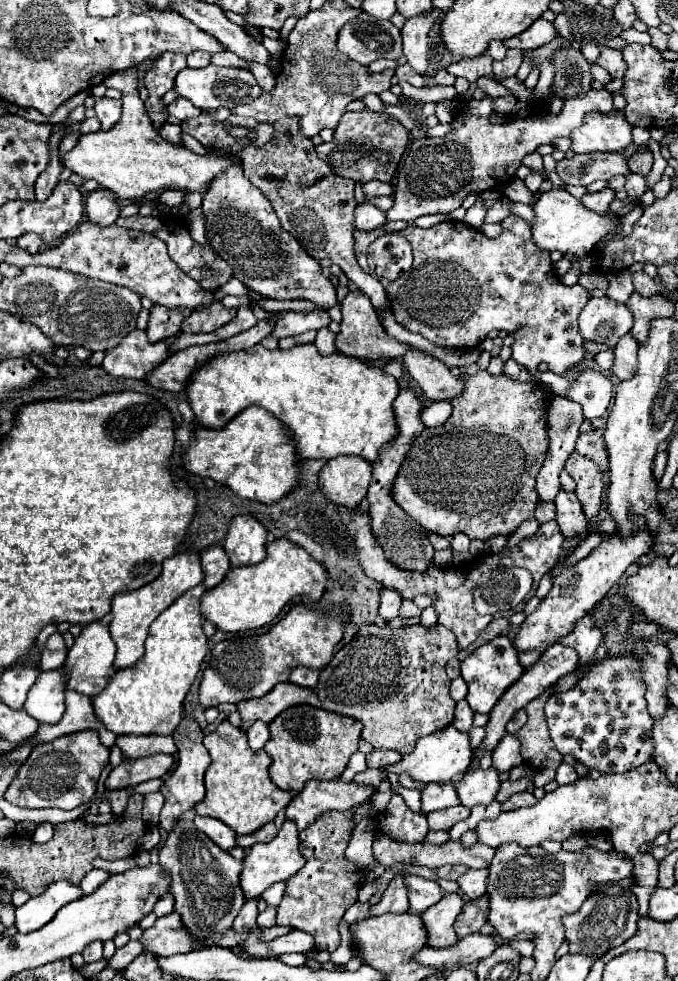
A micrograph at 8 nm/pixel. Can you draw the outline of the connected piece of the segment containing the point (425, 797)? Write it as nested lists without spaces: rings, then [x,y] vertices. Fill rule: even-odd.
[[[452,781],[430,783],[422,791],[422,807],[432,807],[432,809],[422,809],[424,813],[436,811],[438,807],[446,809],[446,807],[452,807],[452,805],[458,805],[458,803],[460,803],[458,801],[458,793],[456,793]]]

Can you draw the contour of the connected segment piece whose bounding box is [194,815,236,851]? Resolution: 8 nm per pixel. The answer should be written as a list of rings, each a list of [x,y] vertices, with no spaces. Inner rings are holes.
[[[196,815],[194,825],[196,825],[200,831],[204,831],[218,847],[222,847],[222,849],[226,849],[226,851],[236,847],[236,831],[234,831],[232,827],[228,827],[224,821]]]

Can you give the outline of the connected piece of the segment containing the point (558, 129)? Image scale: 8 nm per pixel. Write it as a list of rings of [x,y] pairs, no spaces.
[[[608,91],[584,93],[578,99],[566,99],[564,109],[558,115],[548,115],[540,107],[532,107],[526,119],[514,115],[504,117],[502,123],[490,123],[490,117],[466,117],[456,115],[456,131],[446,137],[416,139],[408,147],[402,169],[398,169],[394,187],[394,207],[386,213],[390,221],[414,221],[422,215],[450,213],[458,209],[466,195],[482,193],[492,187],[506,185],[514,179],[522,159],[534,153],[542,143],[552,143],[556,137],[568,137],[582,125],[588,111],[612,111],[612,95]]]

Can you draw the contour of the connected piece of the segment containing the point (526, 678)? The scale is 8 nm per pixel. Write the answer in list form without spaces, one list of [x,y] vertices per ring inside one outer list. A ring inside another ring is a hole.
[[[560,643],[550,645],[550,647],[546,649],[546,653],[538,659],[538,663],[534,663],[532,669],[526,669],[524,675],[522,675],[522,679],[518,679],[518,681],[504,693],[504,697],[498,701],[498,705],[490,711],[490,721],[488,721],[488,725],[486,725],[486,739],[484,739],[482,747],[480,747],[480,753],[482,753],[484,749],[494,751],[494,747],[498,745],[498,741],[504,737],[504,733],[506,733],[506,723],[512,719],[512,715],[514,715],[518,709],[522,709],[524,705],[528,705],[528,701],[532,701],[534,697],[538,697],[546,687],[554,685],[560,677],[572,673],[572,671],[576,669],[576,665],[578,665],[578,655],[574,655],[574,651],[572,651],[570,647],[562,647]]]

